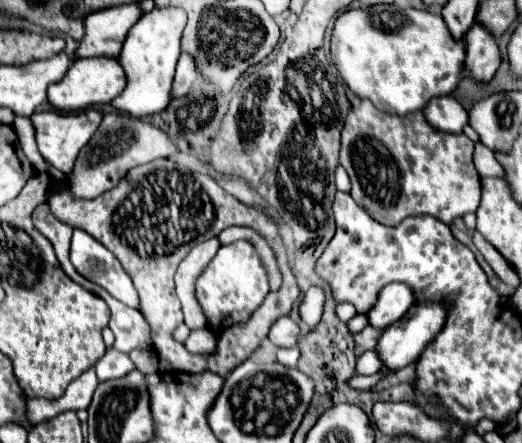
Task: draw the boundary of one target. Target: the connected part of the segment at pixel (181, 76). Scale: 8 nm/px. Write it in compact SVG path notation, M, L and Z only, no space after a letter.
M182 53L178 67L176 67L176 77L174 77L174 85L172 85L172 97L184 97L190 89L190 85L200 77L196 61L192 55Z

